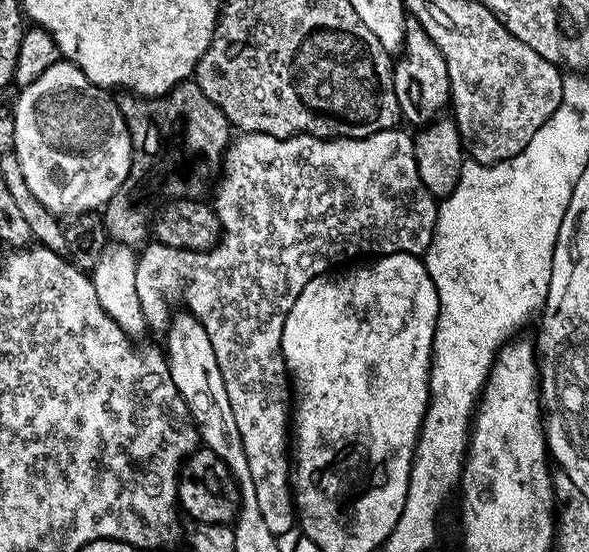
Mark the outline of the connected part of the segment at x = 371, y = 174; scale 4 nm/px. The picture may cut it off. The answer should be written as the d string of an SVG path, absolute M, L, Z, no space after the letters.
M395 127L395 128L392 128L392 129L385 129L385 130L384 130L384 131L380 131L380 132L379 132L379 133L373 133L373 134L372 134L372 135L368 135L368 136L367 136L367 137L312 137L312 136L310 136L310 134L308 134L308 133L300 133L300 134L298 134L298 136L296 136L296 137L273 137L273 136L272 136L272 135L264 135L264 134L263 134L263 133L242 133L242 134L241 134L241 135L238 135L238 136L235 136L235 137L234 137L234 138L233 138L233 140L231 140L231 142L230 142L230 147L229 147L229 149L227 149L227 151L226 151L226 155L225 155L225 157L223 157L223 158L222 158L222 163L221 163L221 166L220 166L220 180L219 180L219 181L218 181L218 182L217 182L217 185L218 185L218 184L219 184L219 185L218 185L218 190L216 190L216 189L217 189L217 185L216 185L216 188L215 188L215 189L214 189L214 190L213 190L213 193L214 193L214 192L215 192L215 193L214 193L214 201L213 201L213 200L212 200L212 208L213 208L213 211L214 211L214 213L215 213L215 215L217 215L217 216L218 216L218 217L219 217L219 223L220 223L220 224L221 224L221 225L222 225L222 231L221 231L221 240L220 240L220 241L219 241L219 242L218 242L218 244L217 244L217 245L215 245L215 247L214 247L214 248L212 248L212 249L209 249L209 250L207 250L207 251L206 251L206 252L202 252L202 251L200 251L200 250L188 250L188 249L177 249L177 248L176 248L176 247L170 247L170 246L166 246L166 245L162 245L162 244L159 244L159 243L151 243L151 244L152 244L152 245L150 245L150 246L148 246L148 247L147 247L147 249L146 249L146 250L144 250L144 251L143 251L143 253L142 253L142 251L141 251L141 252L139 252L139 253L138 253L138 254L137 254L137 260L138 260L138 266L137 266L137 267L136 267L136 290L137 290L137 298L138 298L138 300L139 300L139 301L140 301L140 307L141 307L141 308L142 308L142 309L143 309L143 317L144 317L144 319L145 319L145 320L146 320L146 324L147 324L147 326L149 326L149 328L150 328L150 329L151 329L151 330L153 330L153 329L158 329L158 328L159 328L159 329L158 329L158 330L161 330L161 329L162 329L162 328L163 328L163 325L164 325L164 322L165 322L165 321L166 321L166 320L167 320L167 317L168 317L168 312L167 312L167 313L166 313L166 301L183 301L183 303L184 303L184 304L186 304L186 305L183 305L183 306L185 306L185 308L186 308L186 309L187 309L187 310L189 310L189 312L191 312L191 313L193 313L193 314L194 314L194 318L195 318L195 319L196 319L196 320L197 320L197 321L198 321L198 322L199 322L199 323L200 323L200 324L202 324L202 326L203 326L203 327L204 327L204 331L208 331L208 339L212 339L212 351L216 351L216 363L220 363L220 375L224 375L224 387L225 387L225 388L226 388L226 390L227 390L227 391L228 391L228 403L232 403L232 415L236 415L236 427L240 427L240 439L241 439L241 440L242 440L242 442L243 442L243 443L244 443L244 455L245 455L245 456L246 456L246 458L247 458L247 459L248 459L248 471L249 471L249 472L250 472L250 474L251 474L251 475L252 475L252 479L253 479L253 480L254 480L254 486L255 486L255 487L256 487L256 503L260 503L260 515L264 515L264 523L265 523L265 524L266 524L266 525L267 525L267 526L268 526L268 531L272 531L272 532L273 532L273 533L274 533L274 534L276 534L276 535L277 535L277 534L279 534L279 533L283 533L283 532L284 532L284 531L288 531L288 530L289 530L289 529L293 529L293 528L295 528L295 525L296 525L296 506L295 506L295 504L294 504L294 495L293 495L293 492L292 492L292 461L291 461L291 458L290 458L290 457L289 457L289 456L288 456L288 426L289 426L289 425L290 425L290 424L291 424L291 421L292 421L292 385L291 385L291 382L290 382L290 381L289 381L289 380L288 380L288 374L287 374L287 372L286 372L286 364L285 364L285 363L284 363L284 359L283 359L283 358L282 358L282 332L283 332L283 331L284 331L284 319L288 319L288 311L289 311L289 310L290 310L290 308L291 308L291 307L292 307L292 303L296 303L296 295L300 295L300 291L304 291L304 287L305 287L305 286L306 286L306 284L308 284L308 283L309 283L309 281L311 281L311 279L312 279L312 278L313 278L313 277L320 277L320 276L323 276L323 274L325 274L325 273L326 273L326 272L327 272L327 271L330 271L330 270L333 270L333 269L334 269L334 268L335 268L335 267L338 267L338 266L334 266L334 267L333 267L333 265L338 265L338 264L340 264L340 263L341 263L341 261L346 261L346 260L348 260L348 259L349 259L349 257L358 257L358 256L360 256L360 255L361 255L361 253L370 253L370 254L369 254L369 255L385 255L385 254L387 254L387 253L412 253L412 254L415 254L415 255L422 255L422 254L425 254L425 251L426 251L426 248L428 248L428 246L429 246L429 245L430 245L430 244L431 244L431 243L432 243L432 235L433 235L433 234L434 234L434 228L435 228L435 227L436 227L436 219L437 219L437 218L438 218L438 207L439 207L439 202L438 202L438 201L437 201L437 200L436 200L436 198L434 198L434 196L433 196L433 195L431 195L431 194L430 194L430 192L428 192L428 190L426 190L426 188L425 188L425 187L424 187L424 183L423 183L423 182L422 182L422 180L421 180L421 179L420 179L420 175L419 175L419 174L418 174L418 164L417 164L417 163L416 163L416 155L415 155L415 154L414 154L414 137L413 137L413 136L411 136L411 134L409 134L409 135L408 135L408 134L406 134L406 133L401 133L401 131L400 131L400 130L401 130L401 128L398 128L398 127Z

